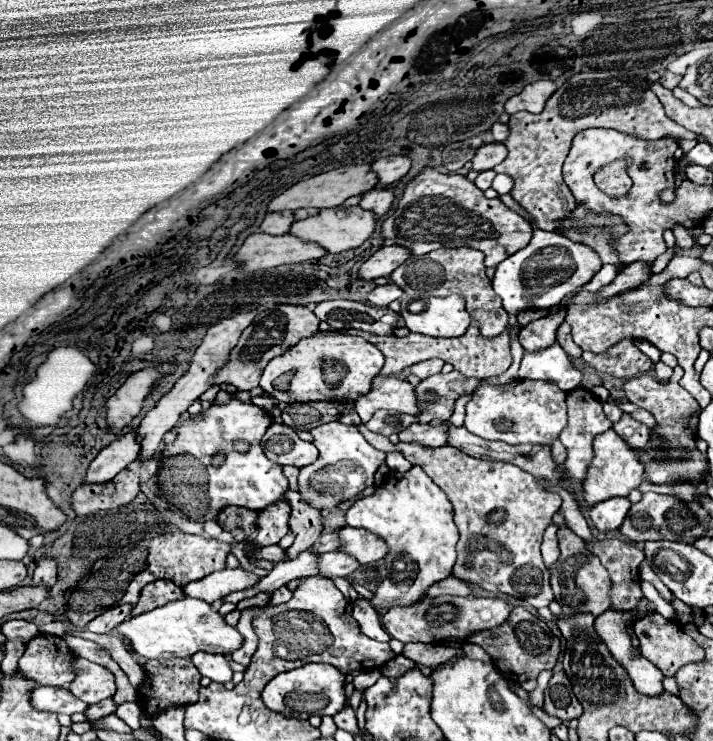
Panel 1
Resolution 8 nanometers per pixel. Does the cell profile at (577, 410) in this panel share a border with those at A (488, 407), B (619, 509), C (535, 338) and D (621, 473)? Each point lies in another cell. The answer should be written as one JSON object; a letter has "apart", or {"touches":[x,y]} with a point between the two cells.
{"A":{"touches":[566,414]},"B":"apart","C":"apart","D":{"touches":[592,454]}}

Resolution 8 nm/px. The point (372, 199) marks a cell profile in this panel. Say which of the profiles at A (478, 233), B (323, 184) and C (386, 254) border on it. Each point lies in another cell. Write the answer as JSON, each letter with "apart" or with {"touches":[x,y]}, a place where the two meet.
{"A":{"touches":[390,209]},"B":{"touches":[369,190]},"C":"apart"}

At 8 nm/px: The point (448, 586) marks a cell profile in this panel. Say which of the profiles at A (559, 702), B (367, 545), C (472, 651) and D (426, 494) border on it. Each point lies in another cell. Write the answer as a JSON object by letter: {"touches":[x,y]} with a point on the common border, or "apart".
{"A":"apart","B":"apart","C":"apart","D":{"touches":[436,583]}}

